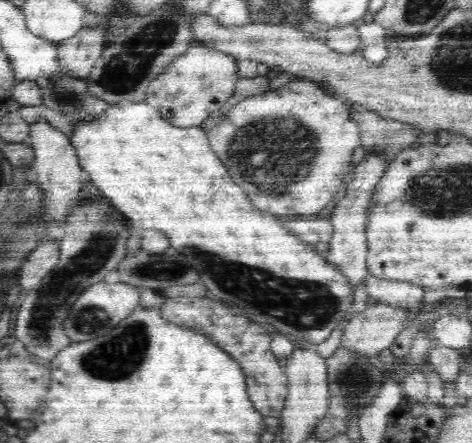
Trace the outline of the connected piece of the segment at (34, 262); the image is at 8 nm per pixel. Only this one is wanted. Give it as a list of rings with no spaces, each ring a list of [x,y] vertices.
[[[60,241],[44,242],[30,252],[20,272],[17,274],[17,283],[20,289],[26,291],[39,286],[41,280],[53,270],[59,261]]]

